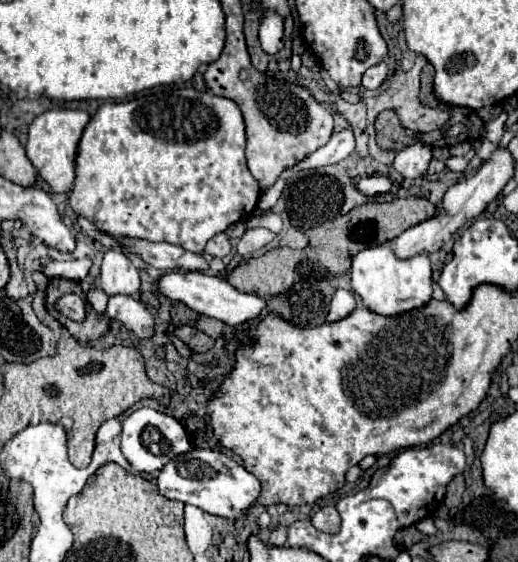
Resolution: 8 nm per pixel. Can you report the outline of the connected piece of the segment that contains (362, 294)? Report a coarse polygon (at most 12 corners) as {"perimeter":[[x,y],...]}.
{"perimeter":[[390,241],[352,257],[364,307],[398,315],[432,297],[428,255]]}

